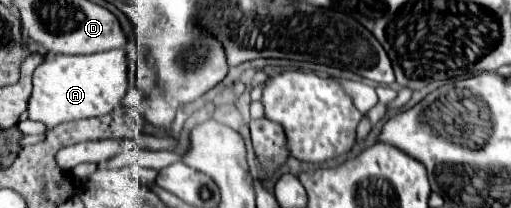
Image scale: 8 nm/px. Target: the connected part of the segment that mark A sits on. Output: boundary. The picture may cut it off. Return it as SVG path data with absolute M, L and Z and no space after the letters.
M113 49L93 55L57 55L43 61L35 73L33 73L33 93L29 97L29 119L43 121L47 129L55 127L63 121L75 121L75 119L89 119L89 117L101 117L111 113L115 107L121 107L121 99L129 91L129 77L127 77L127 51L125 49Z

